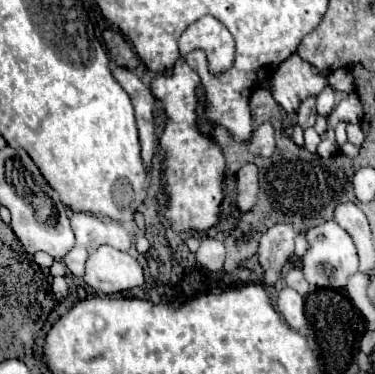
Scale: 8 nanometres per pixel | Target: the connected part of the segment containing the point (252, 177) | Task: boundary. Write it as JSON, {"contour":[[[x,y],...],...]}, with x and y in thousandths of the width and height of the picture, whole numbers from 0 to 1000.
{"contour":[[[659,436],[632,463],[632,553],[637,564],[664,564],[685,543],[691,516],[691,452],[675,436]]]}

